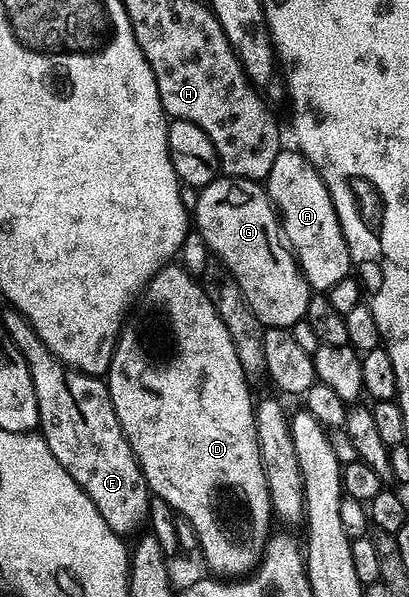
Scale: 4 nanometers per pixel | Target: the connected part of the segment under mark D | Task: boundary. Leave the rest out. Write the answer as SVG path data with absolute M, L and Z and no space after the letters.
M168 265L161 268L147 284L138 303L134 308L134 311L136 310L135 316L133 316L133 311L133 314L126 320L125 326L119 332L115 351L111 354L111 365L108 367L105 376L118 430L121 432L122 438L126 439L131 447L131 452L135 454L136 461L139 462L139 468L143 471L143 476L147 482L148 492L154 498L165 500L172 511L189 520L193 525L193 529L199 538L201 556L203 555L204 561L216 571L212 572L219 577L246 576L258 568L263 558L269 532L272 530L270 527L271 519L273 520L273 508L267 488L265 469L259 452L259 438L255 428L255 407L253 406L253 399L251 403L251 391L247 388L250 387L249 380L241 369L241 361L237 361L237 349L233 349L229 329L225 329L225 321L221 321L217 309L203 292L202 286L182 266Z

